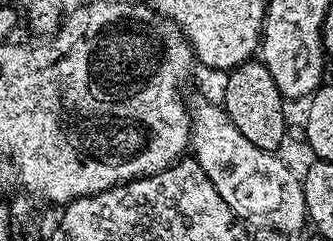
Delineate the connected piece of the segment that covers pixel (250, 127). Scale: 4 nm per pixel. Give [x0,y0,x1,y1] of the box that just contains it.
[220,60,286,152]

